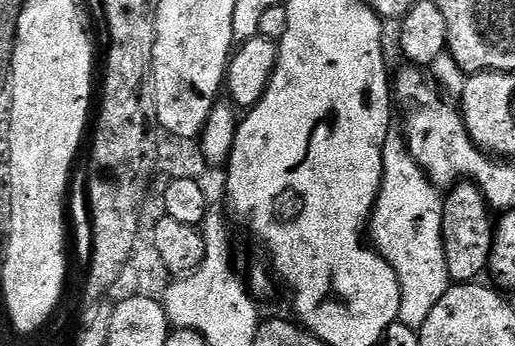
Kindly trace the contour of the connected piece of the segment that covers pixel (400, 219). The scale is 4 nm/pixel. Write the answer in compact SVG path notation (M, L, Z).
M391 132L386 137L384 146L384 172L378 199L374 205L374 212L370 215L368 234L372 239L372 245L379 254L392 264L400 280L400 312L398 317L406 326L414 330L421 330L424 320L428 320L432 308L440 304L444 292L451 288L450 273L448 272L448 260L444 260L444 240L442 239L442 203L444 194L439 187L430 181L418 161L410 154L410 148L401 133Z

